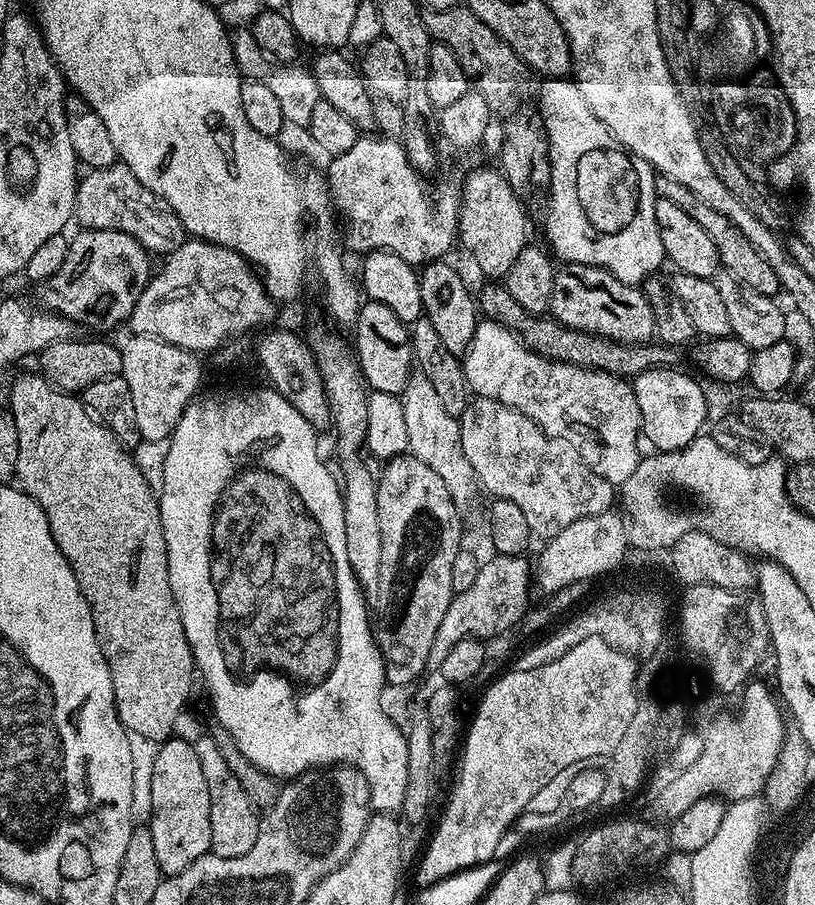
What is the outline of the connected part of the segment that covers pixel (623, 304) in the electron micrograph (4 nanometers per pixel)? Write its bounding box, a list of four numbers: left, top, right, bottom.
[550,263,656,344]

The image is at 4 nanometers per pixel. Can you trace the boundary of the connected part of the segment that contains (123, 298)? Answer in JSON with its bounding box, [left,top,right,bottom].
[35,228,154,328]

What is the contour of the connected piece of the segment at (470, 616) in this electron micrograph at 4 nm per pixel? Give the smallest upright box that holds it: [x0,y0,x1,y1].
[427,554,534,673]

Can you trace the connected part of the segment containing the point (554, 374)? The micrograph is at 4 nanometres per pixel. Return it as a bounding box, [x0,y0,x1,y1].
[462,318,642,486]

